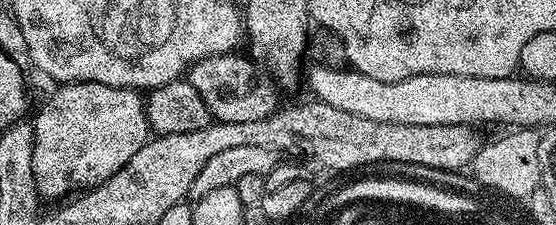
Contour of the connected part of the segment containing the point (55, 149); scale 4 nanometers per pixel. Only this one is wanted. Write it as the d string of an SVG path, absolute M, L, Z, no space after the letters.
M66 82L56 87L53 98L49 98L41 106L37 118L33 123L33 151L31 152L31 168L35 172L35 184L37 185L37 193L42 199L57 198L53 200L61 200L66 196L76 195L78 192L84 192L103 184L111 176L115 176L115 172L119 172L119 168L123 168L127 164L127 160L131 160L131 156L135 156L135 152L139 152L139 148L143 148L143 144L148 142L151 137L149 128L149 117L145 111L145 98L138 91L128 86L108 86L107 84L99 84L98 82Z

